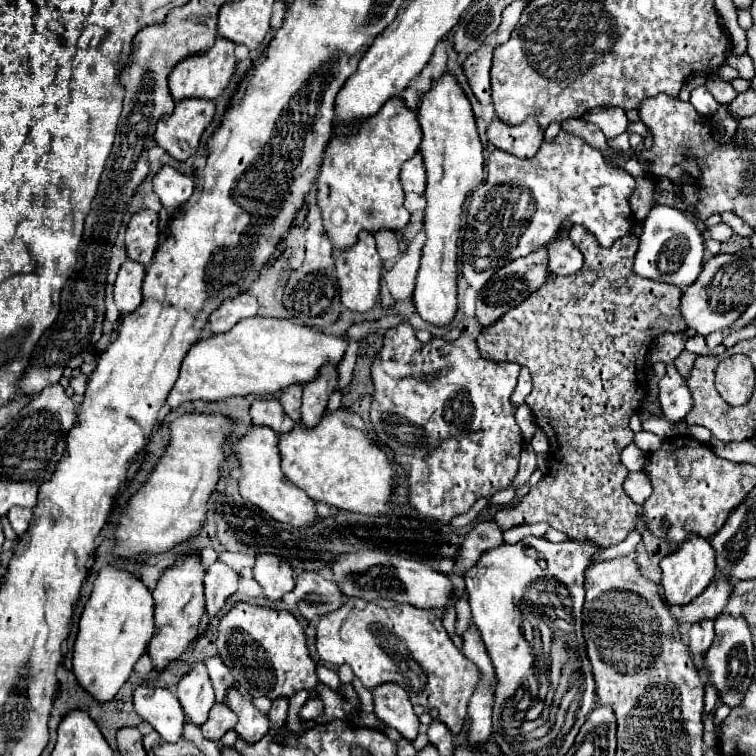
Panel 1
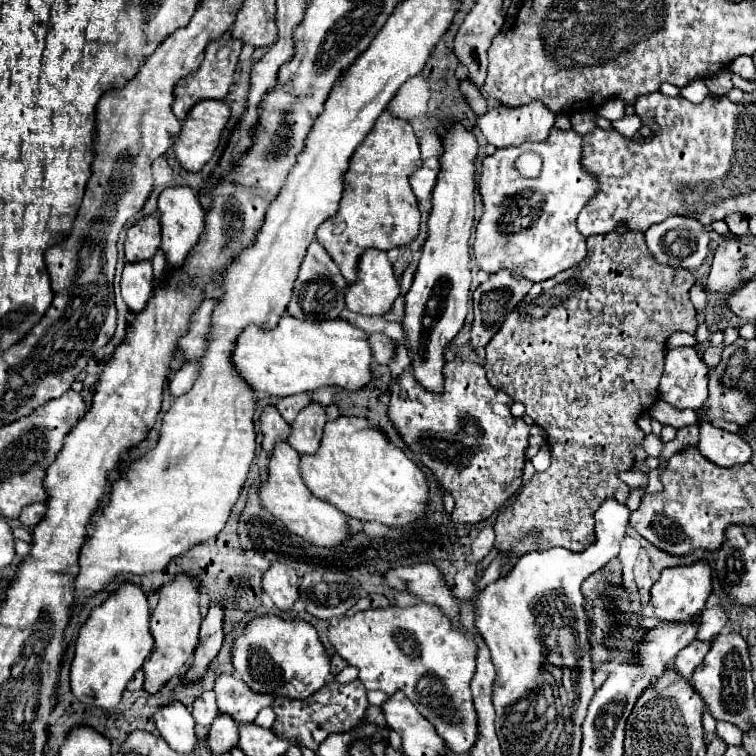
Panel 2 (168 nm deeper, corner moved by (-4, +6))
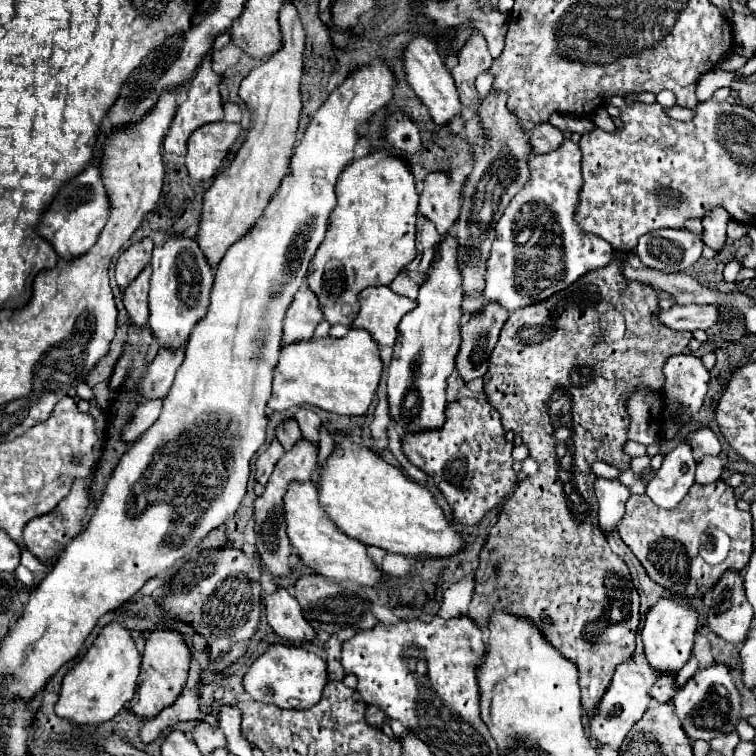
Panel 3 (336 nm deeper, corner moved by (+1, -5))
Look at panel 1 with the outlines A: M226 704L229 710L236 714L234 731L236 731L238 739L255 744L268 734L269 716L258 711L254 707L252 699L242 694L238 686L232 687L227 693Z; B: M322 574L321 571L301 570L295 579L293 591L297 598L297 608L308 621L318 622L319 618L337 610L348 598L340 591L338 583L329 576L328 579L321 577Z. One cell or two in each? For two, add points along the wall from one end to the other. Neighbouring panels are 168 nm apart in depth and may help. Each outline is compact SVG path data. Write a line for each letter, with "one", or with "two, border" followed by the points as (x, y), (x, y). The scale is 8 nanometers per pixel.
A: one
B: one

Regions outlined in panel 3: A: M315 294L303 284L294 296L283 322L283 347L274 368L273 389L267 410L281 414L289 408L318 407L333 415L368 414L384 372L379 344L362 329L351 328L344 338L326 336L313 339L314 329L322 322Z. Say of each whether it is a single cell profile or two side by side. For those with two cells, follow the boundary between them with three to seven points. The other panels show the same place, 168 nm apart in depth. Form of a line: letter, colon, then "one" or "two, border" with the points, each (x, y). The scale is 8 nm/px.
A: two, border (312, 339), (297, 342), (283, 345)

